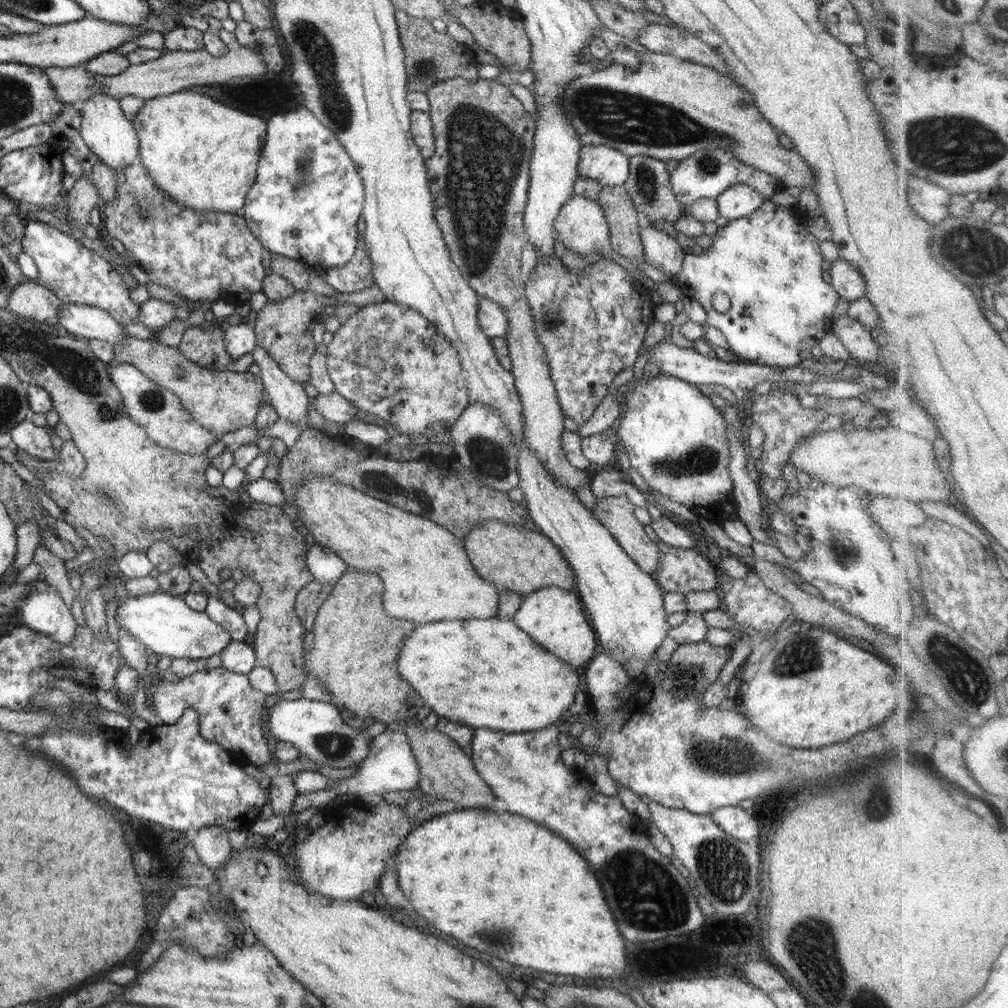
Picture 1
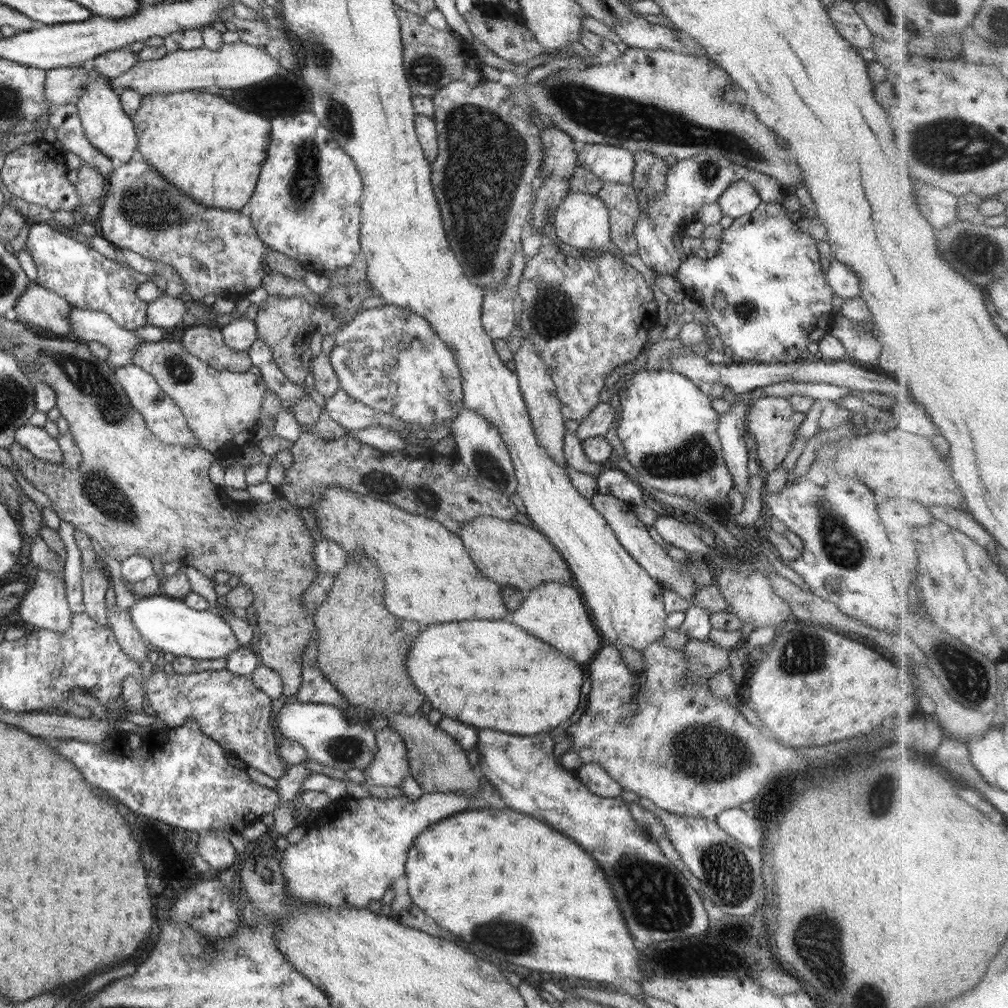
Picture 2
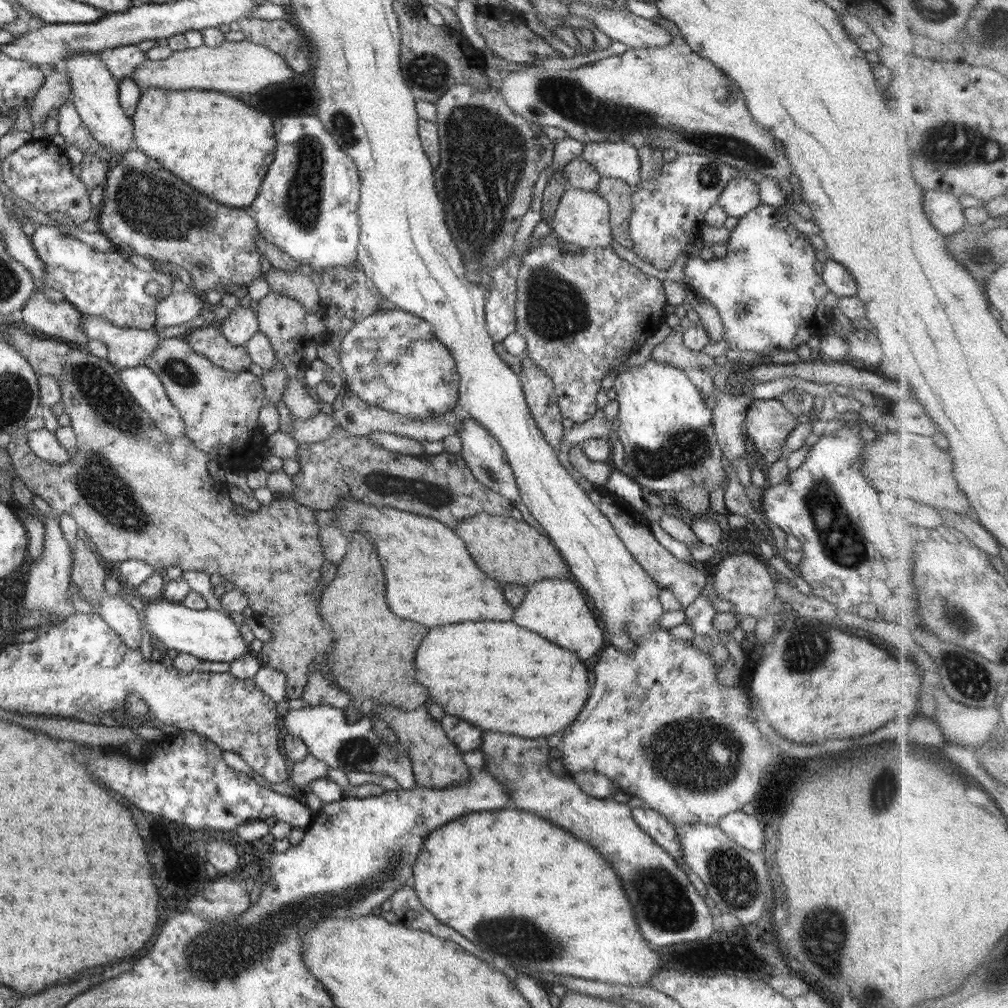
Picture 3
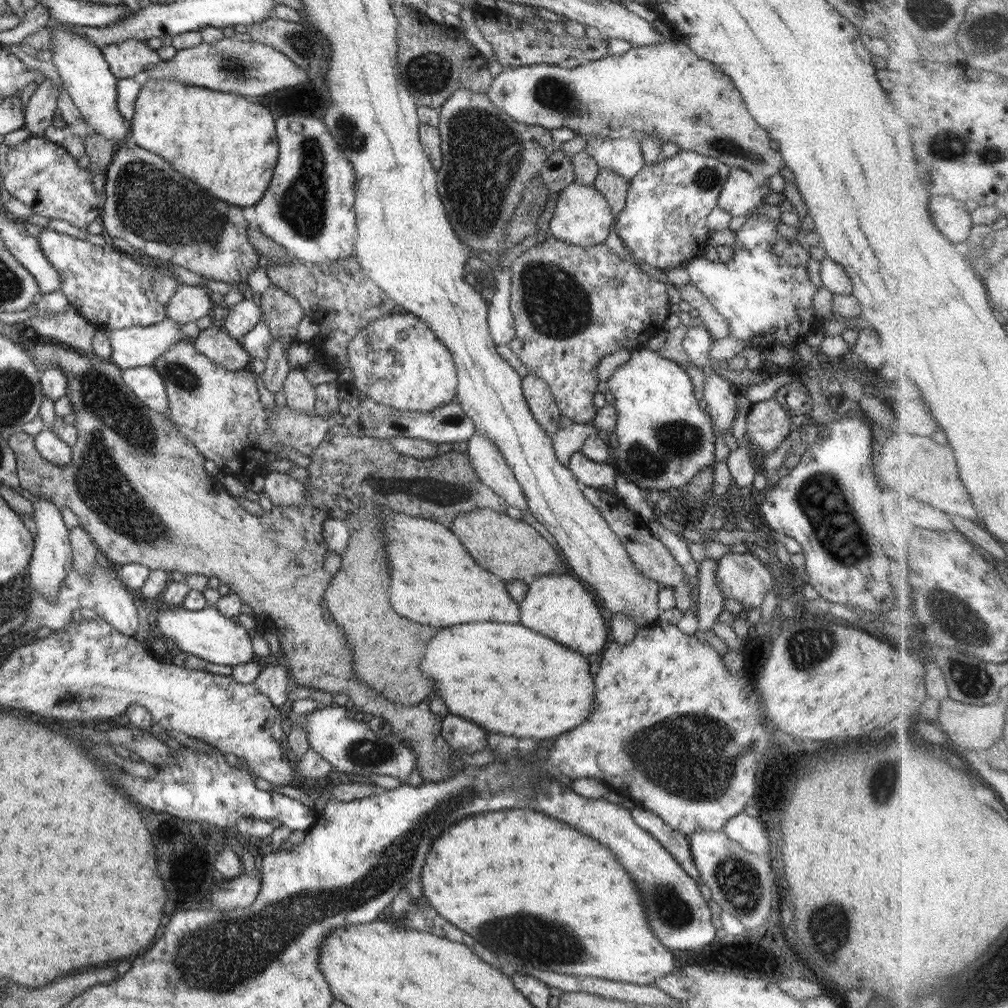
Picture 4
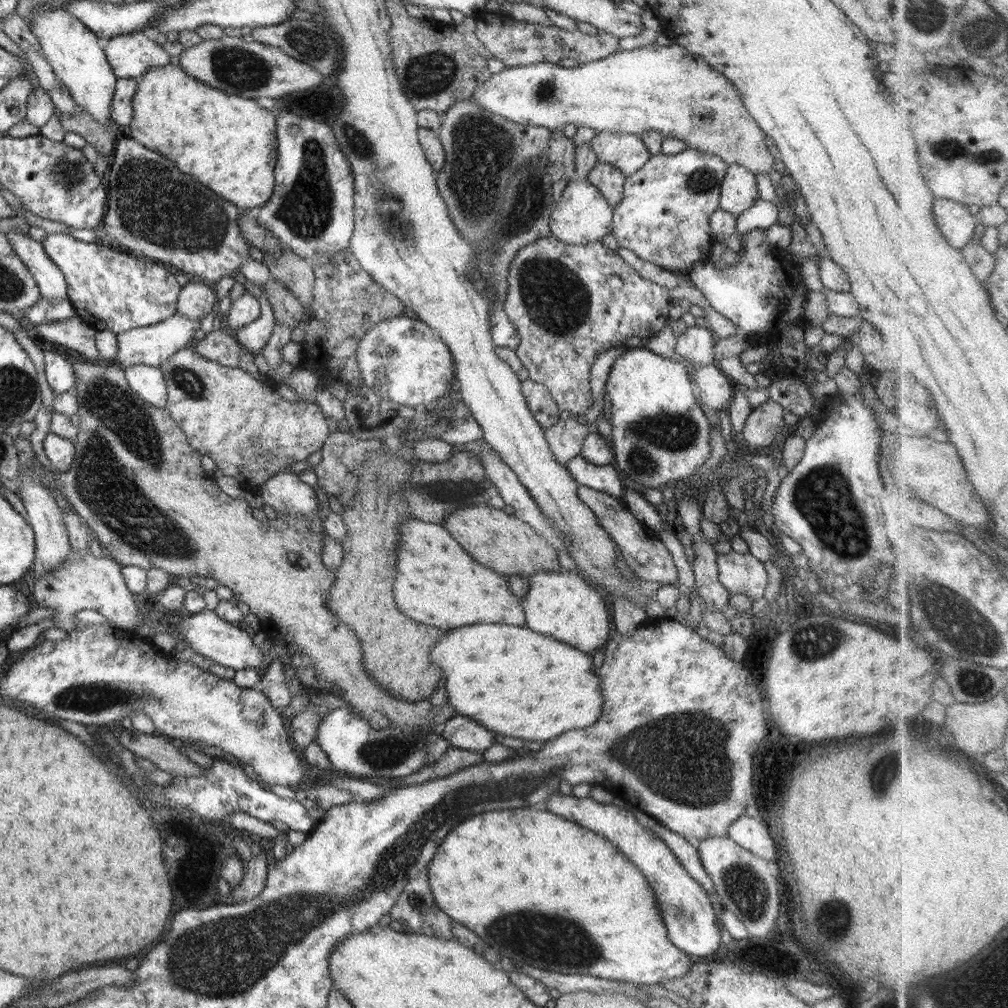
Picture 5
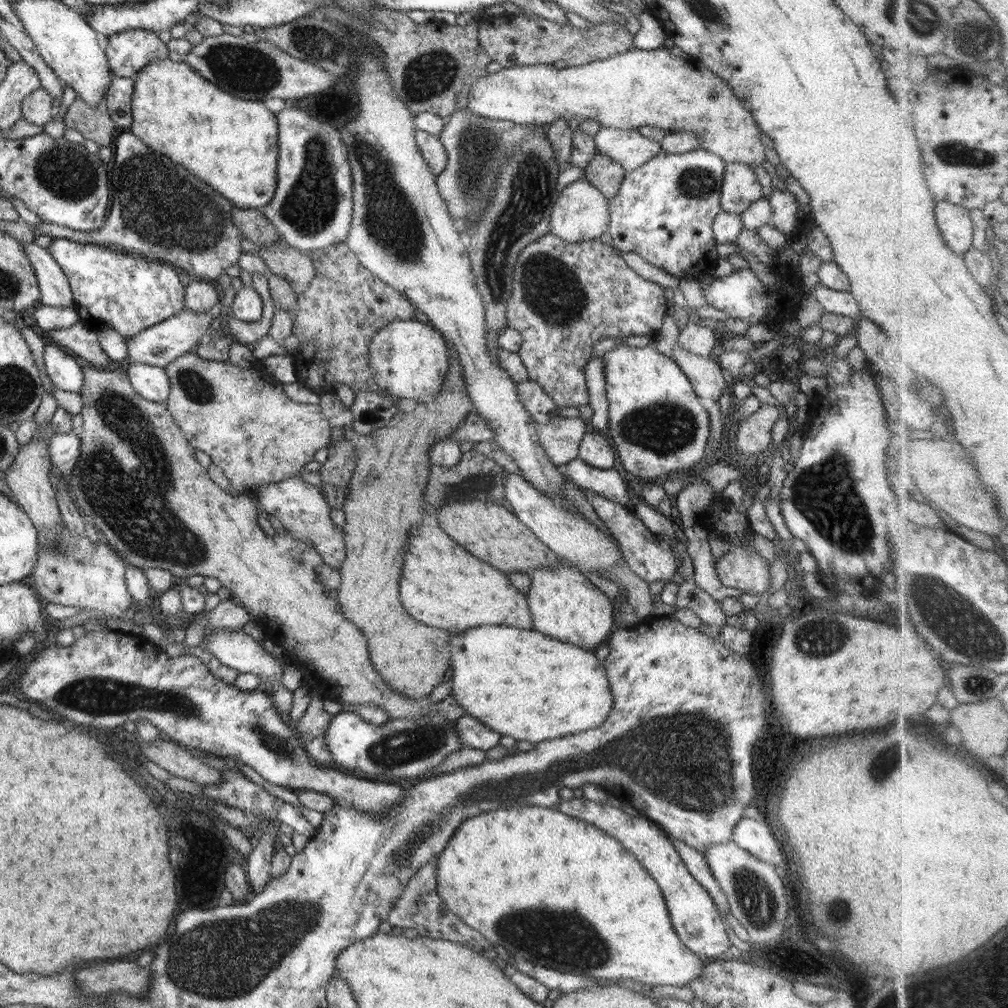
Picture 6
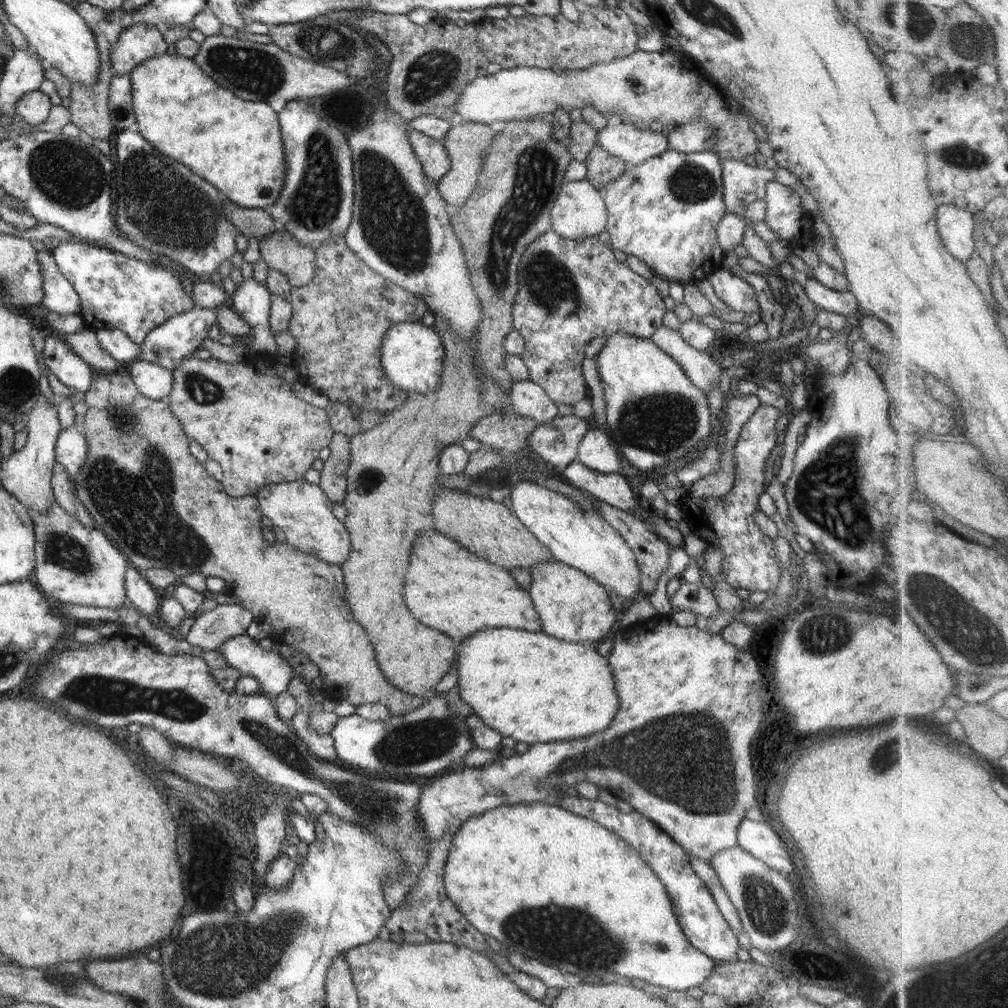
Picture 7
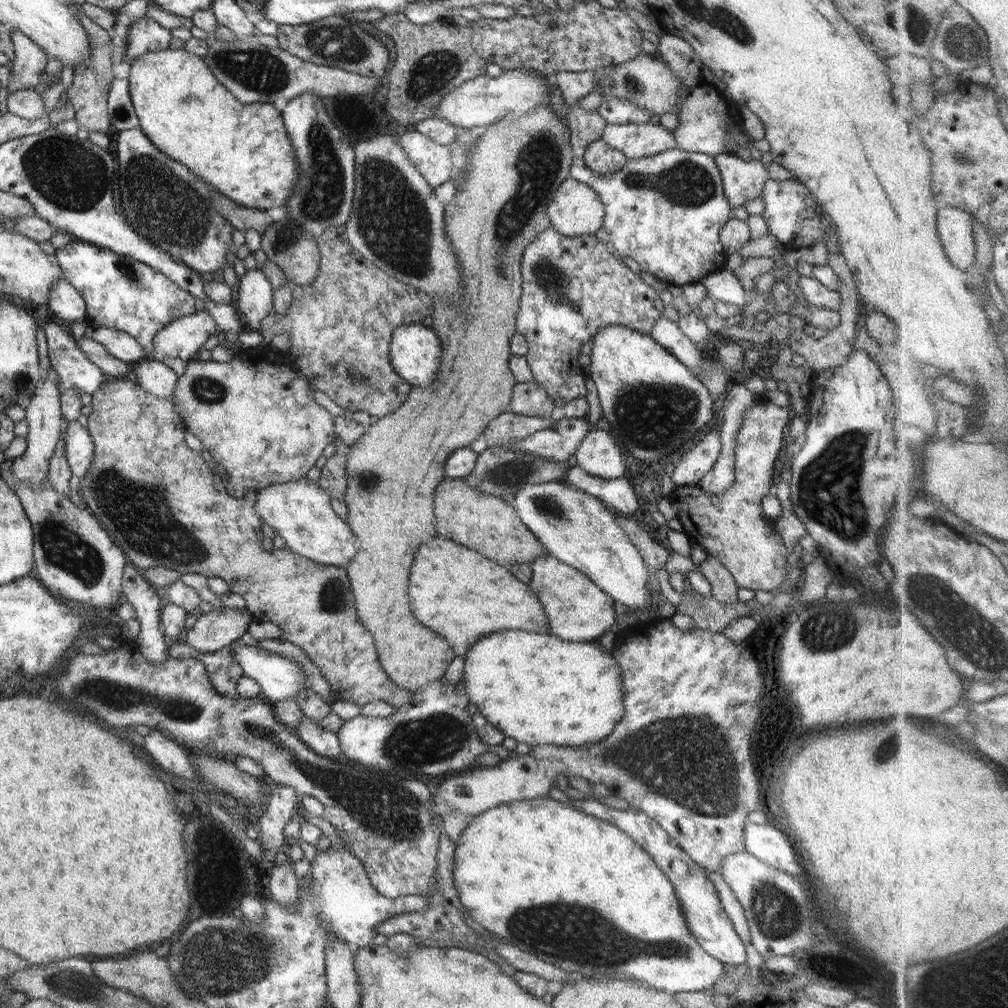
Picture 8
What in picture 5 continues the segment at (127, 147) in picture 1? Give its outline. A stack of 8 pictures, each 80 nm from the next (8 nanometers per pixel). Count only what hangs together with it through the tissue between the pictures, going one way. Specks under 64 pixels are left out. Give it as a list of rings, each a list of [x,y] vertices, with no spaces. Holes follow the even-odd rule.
[[[48,1],[35,4],[31,8],[31,12],[29,12],[29,16],[26,16],[25,19],[27,20],[28,17],[32,17],[32,27],[30,27],[30,30],[36,35],[38,44],[40,44],[40,48],[44,52],[44,58],[51,64],[57,78],[64,82],[65,88],[67,88],[71,97],[76,101],[76,104],[86,111],[100,126],[109,126],[111,122],[114,123],[111,115],[111,102],[117,76],[113,73],[112,67],[106,59],[102,48],[102,39],[92,30],[86,28],[85,23],[74,18],[74,15],[70,14],[68,10],[62,7],[52,8],[51,5],[48,5]]]

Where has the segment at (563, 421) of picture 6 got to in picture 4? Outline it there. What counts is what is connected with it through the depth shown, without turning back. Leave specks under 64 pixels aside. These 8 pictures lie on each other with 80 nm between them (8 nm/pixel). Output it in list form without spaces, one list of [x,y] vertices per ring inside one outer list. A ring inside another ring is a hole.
[[[591,422],[573,423],[571,426],[560,429],[554,436],[550,436],[557,460],[562,465],[567,466],[572,454],[579,452],[584,441],[594,434],[604,435],[603,431],[596,428]]]

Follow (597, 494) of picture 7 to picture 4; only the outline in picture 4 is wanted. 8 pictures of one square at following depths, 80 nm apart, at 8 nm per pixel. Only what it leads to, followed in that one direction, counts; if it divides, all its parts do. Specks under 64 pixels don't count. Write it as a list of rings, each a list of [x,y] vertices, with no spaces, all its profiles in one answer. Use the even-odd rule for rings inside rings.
[[[582,452],[572,454],[567,467],[581,484],[600,490],[606,489],[613,494],[618,469],[612,468],[606,463],[593,462],[586,458]]]

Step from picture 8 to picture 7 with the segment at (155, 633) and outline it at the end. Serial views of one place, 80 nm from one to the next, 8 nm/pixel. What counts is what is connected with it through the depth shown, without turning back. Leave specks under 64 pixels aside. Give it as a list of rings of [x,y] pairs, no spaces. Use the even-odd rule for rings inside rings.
[[[130,566],[125,572],[125,589],[128,600],[128,606],[132,609],[138,609],[144,616],[151,619],[150,614],[159,610],[158,595],[156,589],[145,579],[141,570]]]

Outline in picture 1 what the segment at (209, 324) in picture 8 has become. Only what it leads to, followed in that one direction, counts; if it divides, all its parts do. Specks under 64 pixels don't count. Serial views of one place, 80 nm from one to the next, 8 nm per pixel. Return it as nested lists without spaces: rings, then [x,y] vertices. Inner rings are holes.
[[[62,303],[59,306],[57,317],[62,329],[66,329],[75,337],[82,337],[88,341],[100,339],[114,346],[119,345],[121,340],[128,335],[109,312],[96,307]]]

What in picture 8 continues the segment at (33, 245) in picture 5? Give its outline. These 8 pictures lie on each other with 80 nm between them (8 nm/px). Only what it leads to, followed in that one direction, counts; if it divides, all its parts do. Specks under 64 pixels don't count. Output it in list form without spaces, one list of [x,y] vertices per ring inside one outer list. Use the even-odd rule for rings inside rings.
[[[64,277],[59,278],[53,284],[47,304],[51,316],[61,322],[83,321],[86,318],[86,305],[83,296]]]

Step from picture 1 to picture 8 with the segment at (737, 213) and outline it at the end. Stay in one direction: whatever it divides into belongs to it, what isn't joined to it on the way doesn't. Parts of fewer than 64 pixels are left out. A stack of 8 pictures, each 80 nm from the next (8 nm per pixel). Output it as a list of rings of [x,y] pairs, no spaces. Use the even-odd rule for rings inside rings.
[[[729,152],[718,153],[713,157],[721,174],[723,193],[733,210],[754,198],[762,197],[770,174],[760,160],[744,161]]]

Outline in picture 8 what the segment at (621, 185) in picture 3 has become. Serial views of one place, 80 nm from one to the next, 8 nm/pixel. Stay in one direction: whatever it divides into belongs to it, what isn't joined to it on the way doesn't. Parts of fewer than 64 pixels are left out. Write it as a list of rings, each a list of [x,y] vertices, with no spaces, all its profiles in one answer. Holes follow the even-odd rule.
[[[601,138],[587,146],[582,159],[596,176],[611,176],[628,161],[619,150],[612,150]]]

